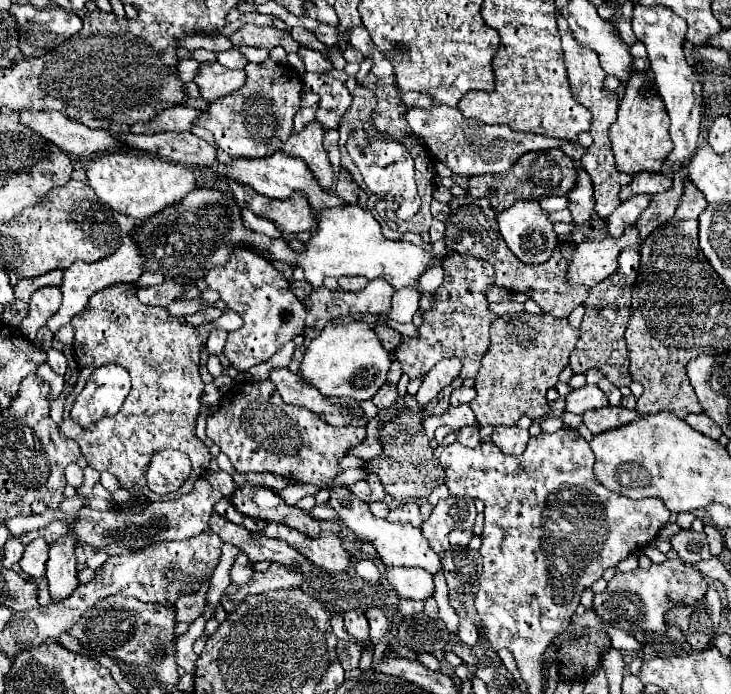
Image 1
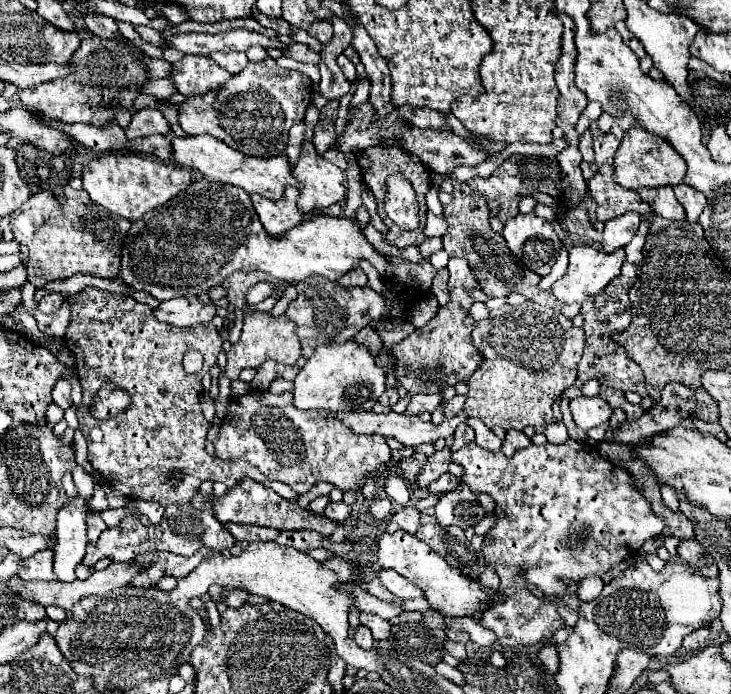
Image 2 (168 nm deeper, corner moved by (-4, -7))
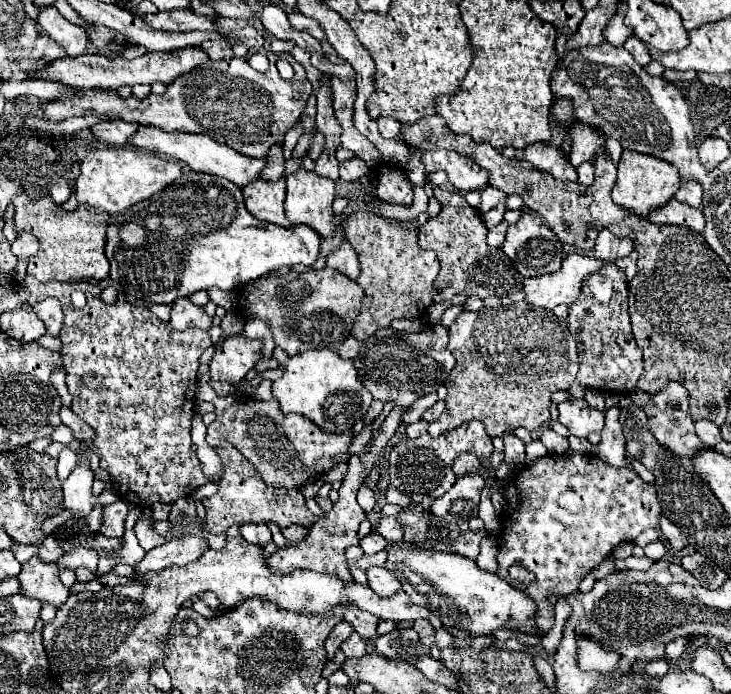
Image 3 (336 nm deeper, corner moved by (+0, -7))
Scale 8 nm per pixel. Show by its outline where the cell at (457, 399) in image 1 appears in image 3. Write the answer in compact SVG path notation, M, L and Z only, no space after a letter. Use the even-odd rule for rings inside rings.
M437 401L433 407L429 407L429 409L425 409L425 411L423 411L421 419L423 419L423 421L433 423L433 421L437 421L437 419L439 419L441 411L445 411L445 405L443 405L443 401Z

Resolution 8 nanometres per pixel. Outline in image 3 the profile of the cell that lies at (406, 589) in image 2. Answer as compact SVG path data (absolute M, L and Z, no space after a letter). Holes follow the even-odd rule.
M369 567L367 571L369 587L379 595L379 597L391 597L401 589L401 583L393 577L393 573L385 567Z

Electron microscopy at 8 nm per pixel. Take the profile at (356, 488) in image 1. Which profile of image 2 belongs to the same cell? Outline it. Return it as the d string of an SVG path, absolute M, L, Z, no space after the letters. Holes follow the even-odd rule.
M257 389L231 403L231 411L223 419L221 433L215 439L215 451L221 459L245 459L253 463L267 479L283 481L295 493L305 493L319 481L327 481L343 493L359 493L359 483L391 459L385 437L357 435L327 411L301 411L293 405L291 391L273 395Z

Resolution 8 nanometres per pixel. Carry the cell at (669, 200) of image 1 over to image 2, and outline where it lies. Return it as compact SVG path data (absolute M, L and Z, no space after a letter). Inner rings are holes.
M643 221L633 237L633 241L625 247L625 253L627 253L627 261L631 263L639 263L641 261L641 251L643 251L643 245L645 245L645 237L649 233L649 223Z

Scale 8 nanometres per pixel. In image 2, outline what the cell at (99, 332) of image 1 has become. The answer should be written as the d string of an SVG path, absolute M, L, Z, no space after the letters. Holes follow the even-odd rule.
M87 287L69 297L73 303L71 325L65 333L65 345L75 357L75 373L83 387L83 403L77 409L79 429L87 437L89 463L99 471L121 495L129 499L145 499L159 505L183 505L189 503L199 485L207 479L221 481L227 487L239 485L245 477L273 489L281 497L295 501L297 493L281 483L265 479L247 461L219 461L205 451L205 435L211 427L205 421L199 395L201 377L217 363L223 339L213 323L201 323L195 327L173 327L153 317L149 305L137 303L133 297L121 293L109 293ZM197 349L205 365L199 373L189 375L181 361L183 355ZM101 383L115 383L129 391L133 403L127 411L109 421L95 421L89 417L89 405L101 387ZM98 429L98 437L90 437ZM169 471L183 471L183 481L175 487L167 481Z

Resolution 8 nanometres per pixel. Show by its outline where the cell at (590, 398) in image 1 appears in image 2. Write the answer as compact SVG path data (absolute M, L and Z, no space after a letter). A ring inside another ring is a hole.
M577 397L571 401L571 413L577 427L581 427L583 431L589 431L609 421L611 407L601 397Z

